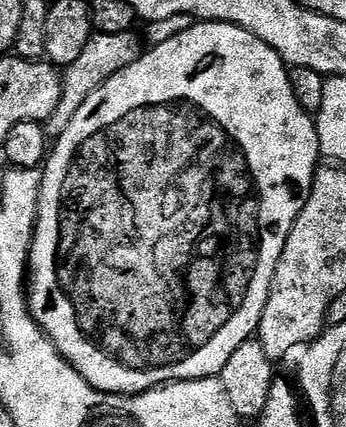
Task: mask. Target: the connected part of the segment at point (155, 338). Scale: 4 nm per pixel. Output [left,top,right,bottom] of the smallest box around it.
[26,21,321,395]

